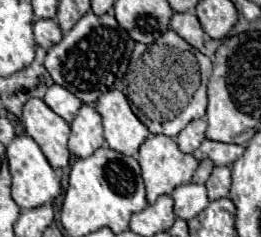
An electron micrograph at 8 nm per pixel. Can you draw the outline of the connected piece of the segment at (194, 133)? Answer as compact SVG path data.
M197 119L197 121L191 121L179 135L177 135L177 145L183 153L193 153L205 139L205 129L207 129L207 123L203 119Z

